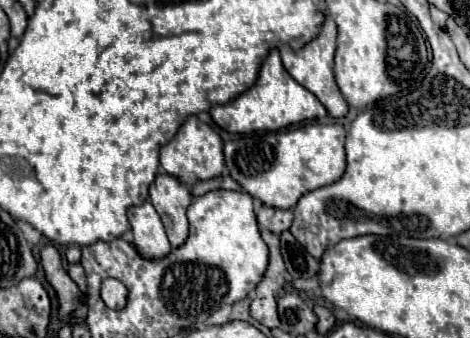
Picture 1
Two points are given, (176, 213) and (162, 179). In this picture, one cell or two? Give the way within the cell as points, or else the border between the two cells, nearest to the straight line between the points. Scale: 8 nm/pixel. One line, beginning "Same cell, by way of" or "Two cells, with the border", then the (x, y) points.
Same cell, by way of (173, 211), (170, 199), (172, 189)

